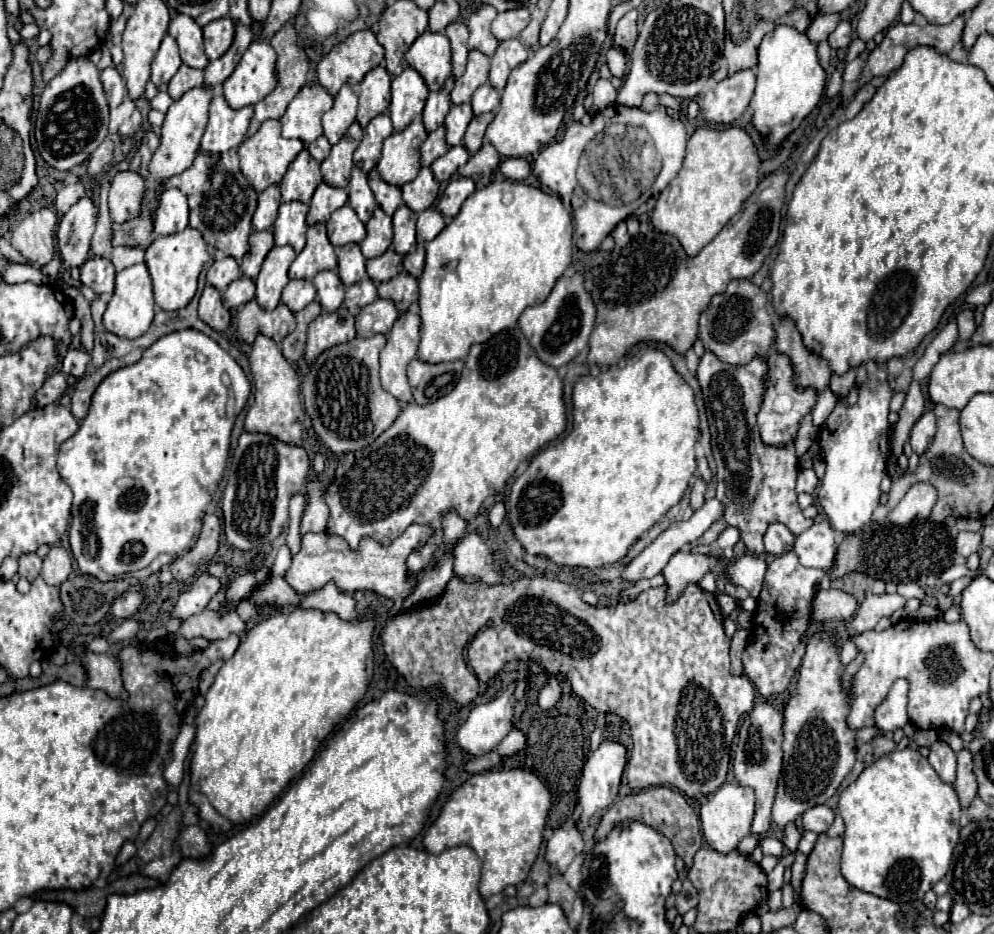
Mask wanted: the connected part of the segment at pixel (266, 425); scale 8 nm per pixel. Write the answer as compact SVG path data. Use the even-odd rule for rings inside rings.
M258 336L256 342L252 344L252 354L250 354L250 370L256 386L256 400L254 406L246 414L244 428L246 432L260 432L278 438L280 442L288 442L292 446L302 444L302 422L304 422L304 408L300 402L300 380L296 370L286 362L282 356L280 348L272 338L268 336Z

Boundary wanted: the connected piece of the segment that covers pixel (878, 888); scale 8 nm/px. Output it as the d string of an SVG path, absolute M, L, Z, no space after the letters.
M904 748L884 754L870 764L854 784L850 784L838 800L838 814L844 818L844 852L842 852L842 876L864 892L888 898L892 902L922 900L932 886L948 872L954 846L960 832L960 802L952 784L940 780L928 758L920 752Z

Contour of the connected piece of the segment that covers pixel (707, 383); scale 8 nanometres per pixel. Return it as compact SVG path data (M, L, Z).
M710 350L704 352L698 364L698 382L702 386L704 402L706 402L706 414L708 414L708 424L712 432L712 450L714 450L714 460L718 466L716 474L716 498L724 504L724 520L730 526L736 526L742 532L742 542L750 554L764 554L764 544L762 536L766 528L772 522L784 522L794 536L802 534L812 526L812 520L802 516L802 510L796 502L796 476L798 476L798 458L794 452L794 446L788 448L772 448L762 444L760 434L758 434L758 422L756 414L762 404L762 392L764 392L764 380L762 376L766 374L766 362L762 356L756 356L752 362L744 366L728 366L726 362L720 362Z

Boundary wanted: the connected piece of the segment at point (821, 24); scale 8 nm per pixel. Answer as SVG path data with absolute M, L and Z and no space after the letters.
M822 14L822 16L816 16L814 20L812 20L812 24L808 26L808 30L806 30L806 34L808 34L808 38L812 40L812 42L822 42L822 40L826 40L828 38L828 34L832 34L832 30L836 30L836 26L840 24L840 20L842 20L842 14Z

